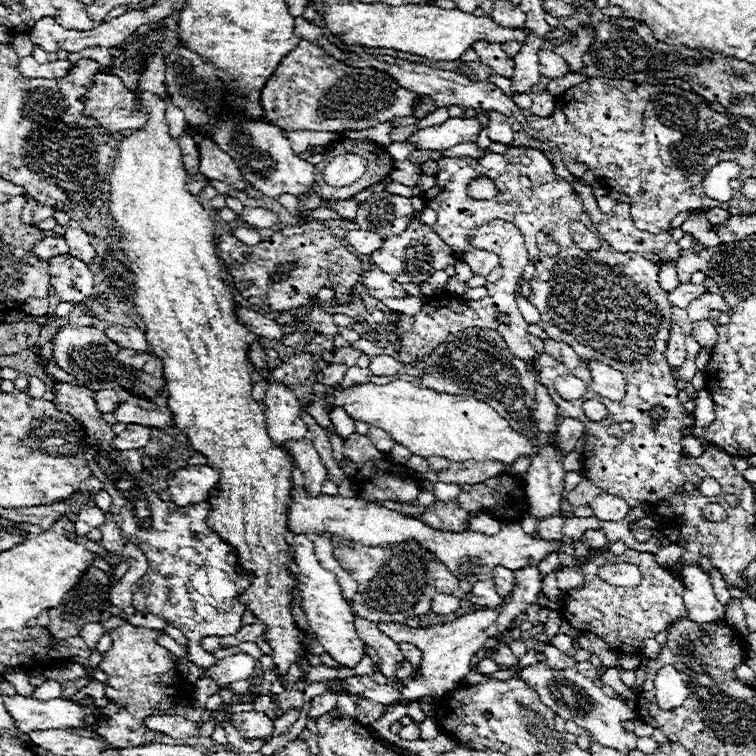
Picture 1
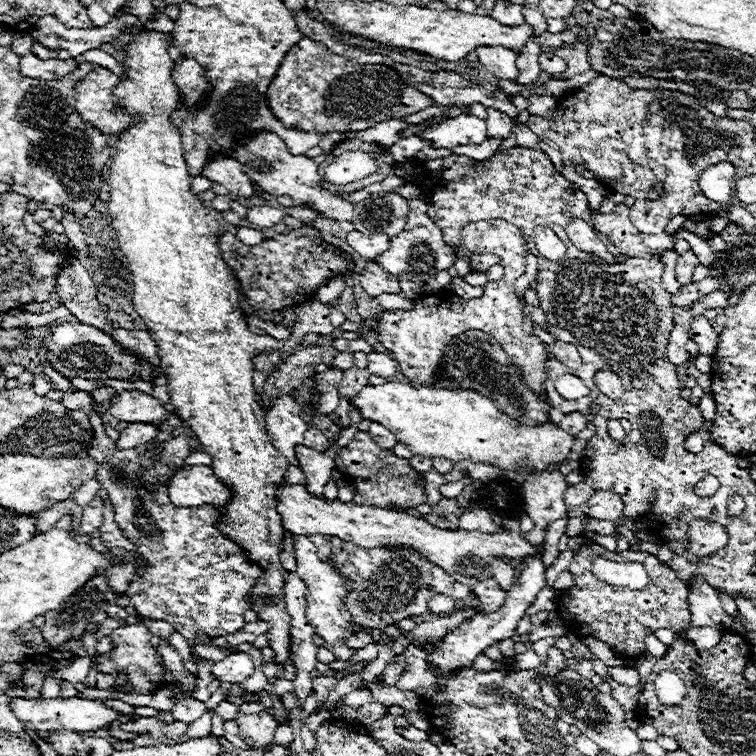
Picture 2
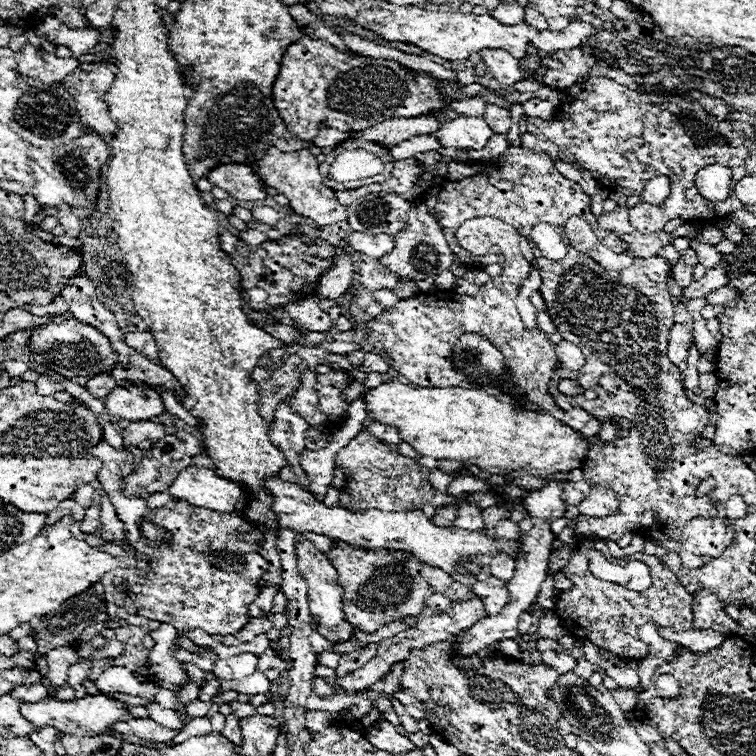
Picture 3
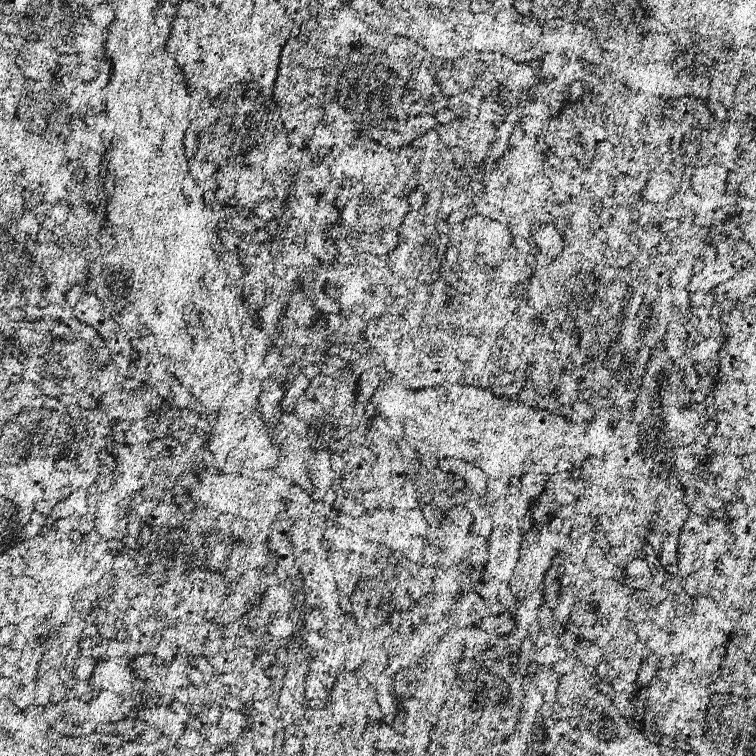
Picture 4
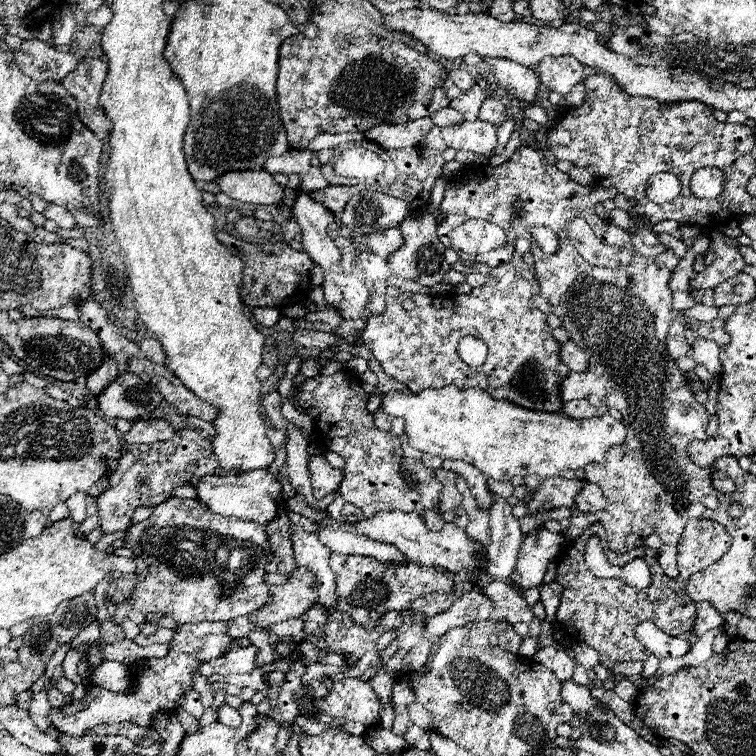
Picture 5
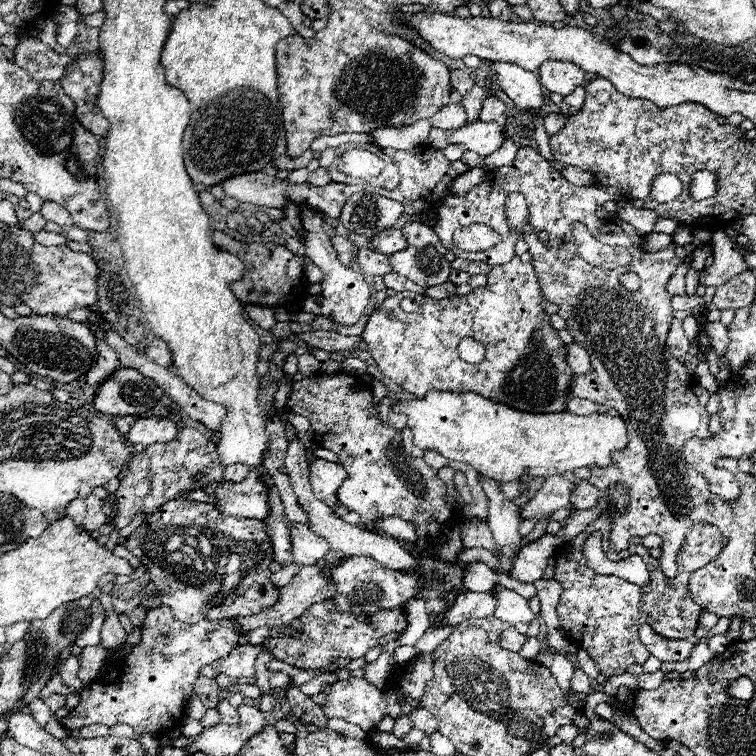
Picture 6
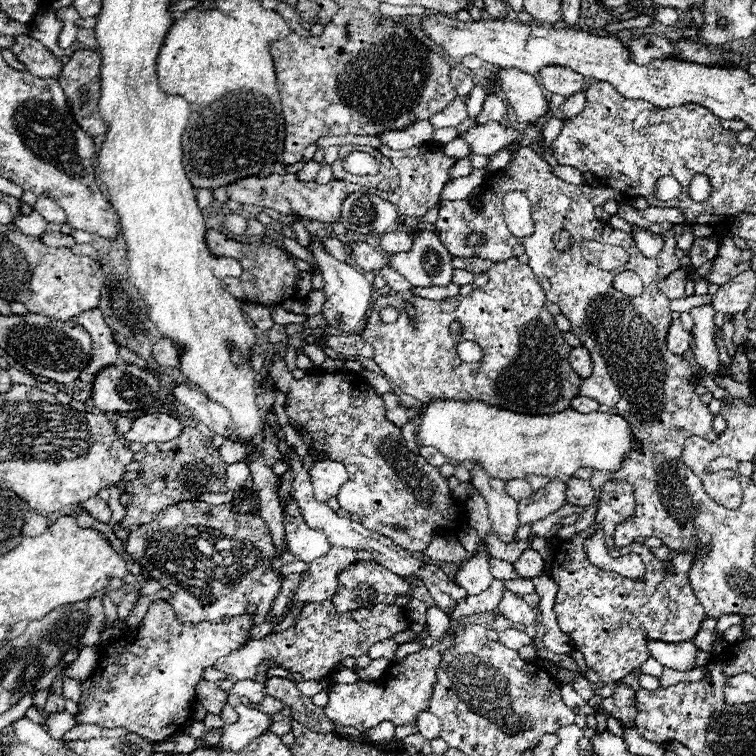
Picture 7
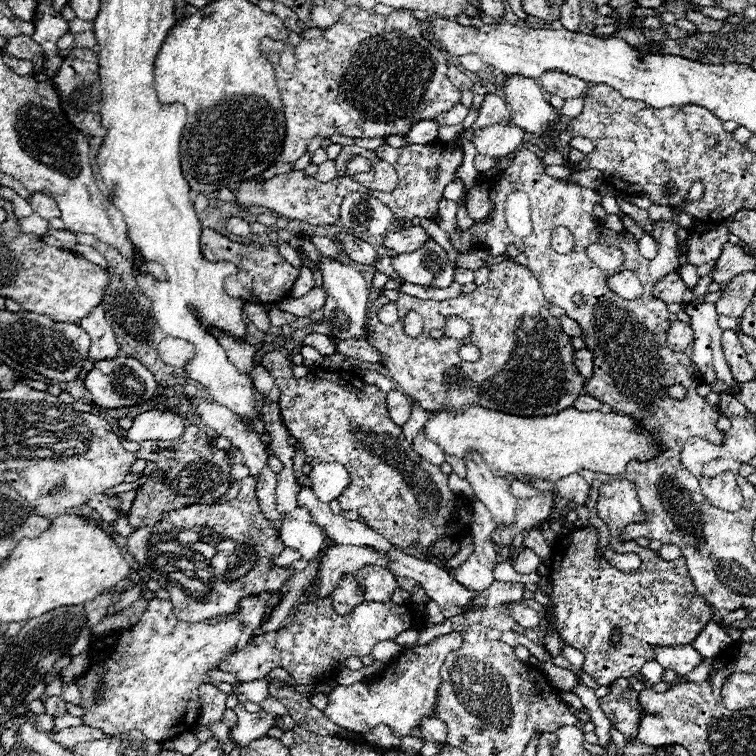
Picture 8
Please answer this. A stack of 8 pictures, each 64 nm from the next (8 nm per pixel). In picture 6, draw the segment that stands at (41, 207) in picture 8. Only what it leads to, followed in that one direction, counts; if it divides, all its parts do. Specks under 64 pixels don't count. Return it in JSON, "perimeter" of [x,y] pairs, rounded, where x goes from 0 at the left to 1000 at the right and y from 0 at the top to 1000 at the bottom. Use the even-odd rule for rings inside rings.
{"perimeter":[[[58,265],[58,267],[56,267],[53,283],[56,283],[63,294],[71,294],[71,296],[77,296],[77,299],[95,299],[95,296],[98,296],[98,294],[95,294],[95,286],[93,286],[82,272],[77,272],[74,267],[66,267],[66,265]]]}

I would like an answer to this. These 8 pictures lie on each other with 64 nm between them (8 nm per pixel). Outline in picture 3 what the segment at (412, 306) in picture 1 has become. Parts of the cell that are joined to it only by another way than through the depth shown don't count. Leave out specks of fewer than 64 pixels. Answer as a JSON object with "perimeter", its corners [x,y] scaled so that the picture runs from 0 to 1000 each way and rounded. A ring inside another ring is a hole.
{"perimeter":[[[497,384],[497,386],[495,386],[495,394],[497,394],[508,407],[516,407],[516,405],[521,405],[521,402],[526,399],[526,394],[521,392],[519,384]]]}

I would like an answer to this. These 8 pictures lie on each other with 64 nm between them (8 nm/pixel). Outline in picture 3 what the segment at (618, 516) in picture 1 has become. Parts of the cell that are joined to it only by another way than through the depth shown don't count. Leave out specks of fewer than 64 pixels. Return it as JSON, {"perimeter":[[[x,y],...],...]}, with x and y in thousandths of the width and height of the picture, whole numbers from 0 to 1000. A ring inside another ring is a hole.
{"perimeter":[[[783,643],[778,659],[772,659],[772,664],[767,664],[765,677],[772,683],[788,683],[796,685],[802,680],[810,680],[817,675],[817,661],[810,653],[810,648],[796,646],[796,643]]]}

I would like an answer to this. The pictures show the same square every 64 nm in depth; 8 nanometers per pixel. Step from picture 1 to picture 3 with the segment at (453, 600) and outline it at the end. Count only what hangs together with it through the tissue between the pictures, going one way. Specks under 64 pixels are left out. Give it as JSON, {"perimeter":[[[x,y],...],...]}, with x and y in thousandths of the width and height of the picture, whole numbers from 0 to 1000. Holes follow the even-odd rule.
{"perimeter":[[[571,786],[571,788],[563,791],[563,799],[566,799],[569,804],[574,804],[577,810],[587,810],[587,807],[595,804],[598,796],[595,796],[590,788],[585,788],[585,786]]]}

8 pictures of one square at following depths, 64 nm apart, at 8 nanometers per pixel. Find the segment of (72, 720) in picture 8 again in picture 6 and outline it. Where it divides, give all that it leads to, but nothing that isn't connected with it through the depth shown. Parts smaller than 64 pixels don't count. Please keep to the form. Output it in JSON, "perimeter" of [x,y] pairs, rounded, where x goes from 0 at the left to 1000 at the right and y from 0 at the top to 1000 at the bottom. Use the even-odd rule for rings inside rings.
{"perimeter":[[[87,935],[79,937],[79,939],[74,940],[71,946],[69,946],[60,960],[60,966],[78,979],[85,978],[85,975],[89,972],[87,963],[81,958],[79,954],[82,950],[87,950],[90,947],[90,942],[91,940]]]}

